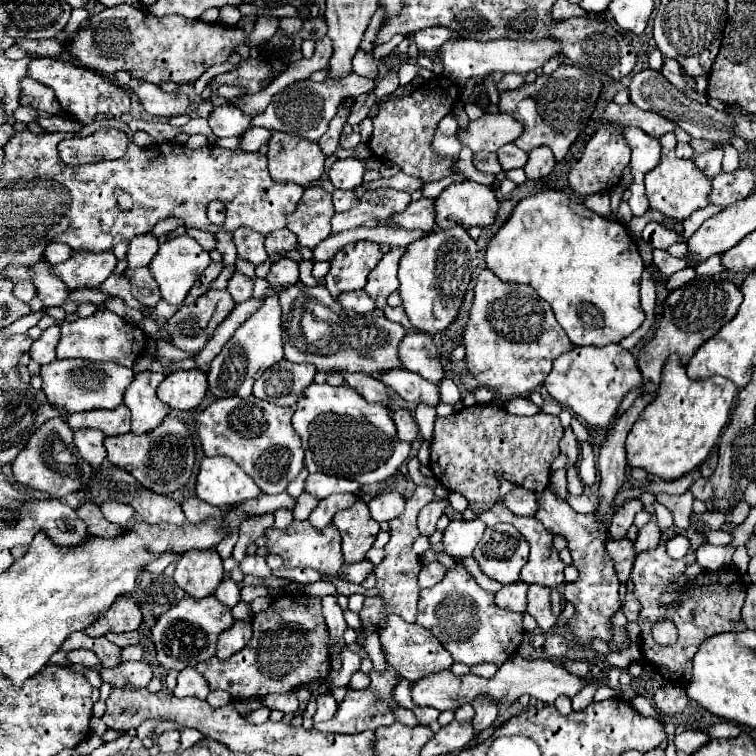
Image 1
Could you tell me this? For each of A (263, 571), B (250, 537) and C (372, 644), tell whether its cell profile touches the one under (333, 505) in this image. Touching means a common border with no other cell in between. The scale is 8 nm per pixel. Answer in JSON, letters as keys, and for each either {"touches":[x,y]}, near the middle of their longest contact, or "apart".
{"A":"apart","B":"apart","C":"apart"}

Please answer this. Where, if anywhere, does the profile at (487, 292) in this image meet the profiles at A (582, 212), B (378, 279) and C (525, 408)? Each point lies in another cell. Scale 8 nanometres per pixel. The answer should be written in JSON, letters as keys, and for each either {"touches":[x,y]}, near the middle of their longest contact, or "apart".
{"A":{"touches":[540,296]},"B":"apart","C":{"touches":[516,397]}}

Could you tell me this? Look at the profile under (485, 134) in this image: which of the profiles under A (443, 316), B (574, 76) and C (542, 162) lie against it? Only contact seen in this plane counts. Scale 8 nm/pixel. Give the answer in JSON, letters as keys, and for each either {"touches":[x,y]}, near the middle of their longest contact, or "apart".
{"A":"apart","B":{"touches":[516,120]},"C":"apart"}

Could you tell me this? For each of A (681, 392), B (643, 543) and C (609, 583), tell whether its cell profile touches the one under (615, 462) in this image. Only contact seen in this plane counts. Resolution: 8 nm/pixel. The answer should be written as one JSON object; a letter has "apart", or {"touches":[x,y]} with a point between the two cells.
{"A":{"touches":[631,428]},"B":"apart","C":{"touches":[599,520]}}

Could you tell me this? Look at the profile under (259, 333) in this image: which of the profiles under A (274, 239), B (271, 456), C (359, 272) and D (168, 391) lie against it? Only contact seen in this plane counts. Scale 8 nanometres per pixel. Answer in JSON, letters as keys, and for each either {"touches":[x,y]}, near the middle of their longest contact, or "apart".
{"A":"apart","B":{"touches":[235,395]},"C":"apart","D":{"touches":[206,382]}}

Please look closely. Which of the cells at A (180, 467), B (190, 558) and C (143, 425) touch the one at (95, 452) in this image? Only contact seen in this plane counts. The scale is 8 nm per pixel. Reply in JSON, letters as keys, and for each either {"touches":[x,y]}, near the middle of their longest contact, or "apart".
{"A":{"touches":[105,449]},"B":"apart","C":"apart"}

